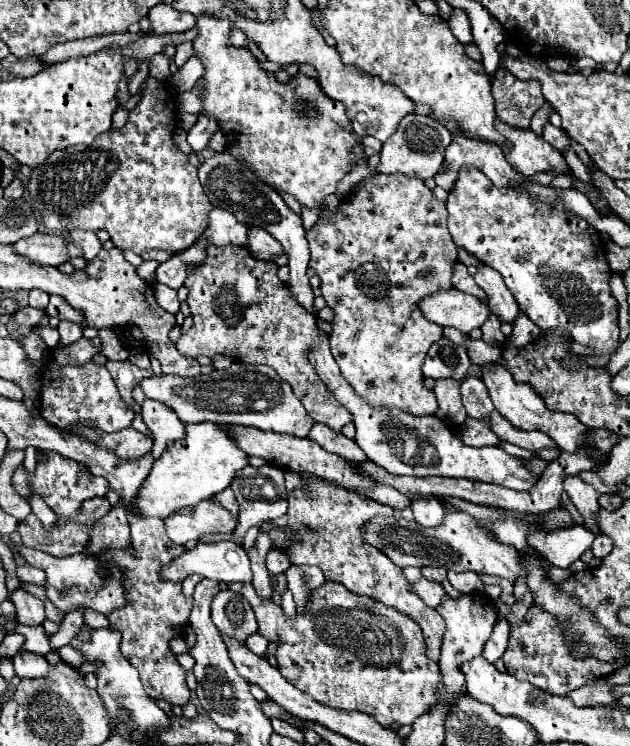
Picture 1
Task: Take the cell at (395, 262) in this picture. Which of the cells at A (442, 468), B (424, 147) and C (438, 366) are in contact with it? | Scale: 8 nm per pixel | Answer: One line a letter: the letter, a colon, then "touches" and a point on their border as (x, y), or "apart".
A: touches (361, 396)
B: touches (392, 173)
C: touches (426, 355)

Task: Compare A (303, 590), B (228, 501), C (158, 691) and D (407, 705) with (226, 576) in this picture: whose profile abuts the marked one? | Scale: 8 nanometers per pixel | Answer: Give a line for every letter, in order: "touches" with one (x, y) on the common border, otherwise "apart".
A: apart
B: apart
C: touches (168, 565)
D: touches (240, 582)

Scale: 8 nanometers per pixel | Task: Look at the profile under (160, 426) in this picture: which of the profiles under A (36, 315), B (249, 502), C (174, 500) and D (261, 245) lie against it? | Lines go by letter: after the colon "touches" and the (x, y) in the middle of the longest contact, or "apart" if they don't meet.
A: apart
B: apart
C: touches (185, 434)
D: apart

